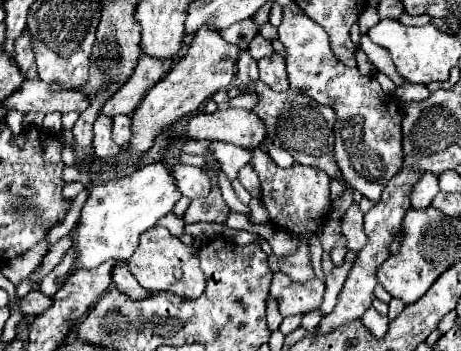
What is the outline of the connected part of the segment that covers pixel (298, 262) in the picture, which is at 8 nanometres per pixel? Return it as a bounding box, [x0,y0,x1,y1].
[251,148,331,284]

